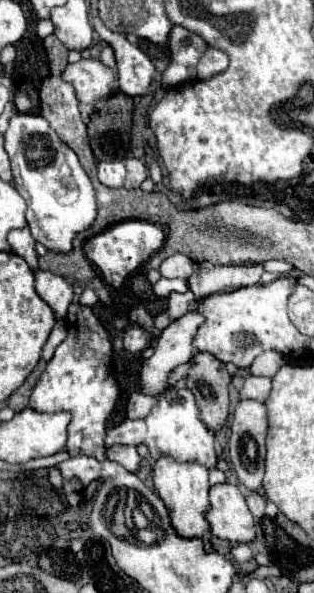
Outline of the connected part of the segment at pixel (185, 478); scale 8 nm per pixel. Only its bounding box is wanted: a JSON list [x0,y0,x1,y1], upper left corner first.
[153,456,209,538]

